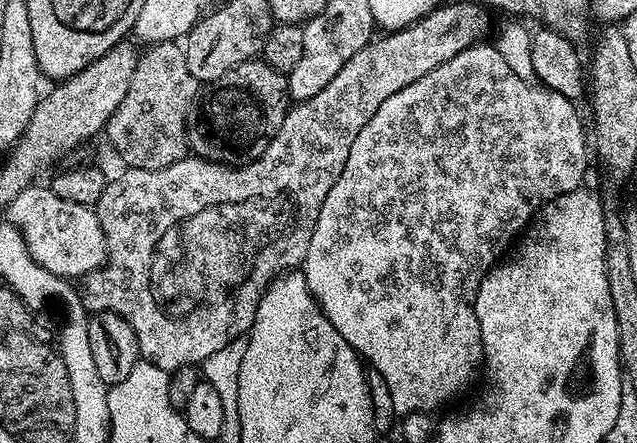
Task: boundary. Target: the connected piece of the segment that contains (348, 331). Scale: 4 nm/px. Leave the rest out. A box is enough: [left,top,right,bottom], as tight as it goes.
[303,43,587,415]

